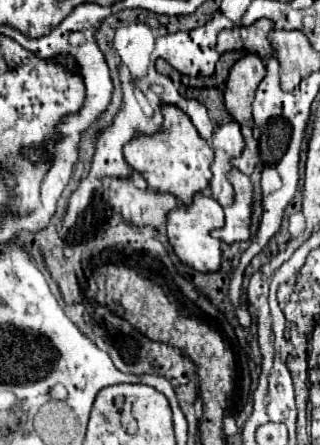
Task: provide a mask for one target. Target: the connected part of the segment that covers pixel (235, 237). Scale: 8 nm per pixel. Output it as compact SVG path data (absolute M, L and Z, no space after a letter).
M235 167L229 171L229 183L235 189L235 201L233 205L225 207L225 225L221 229L215 229L213 237L231 245L235 241L249 239L253 185L251 185L251 179Z

